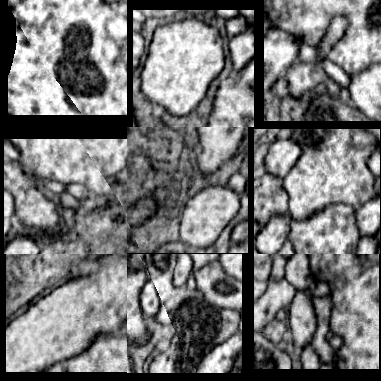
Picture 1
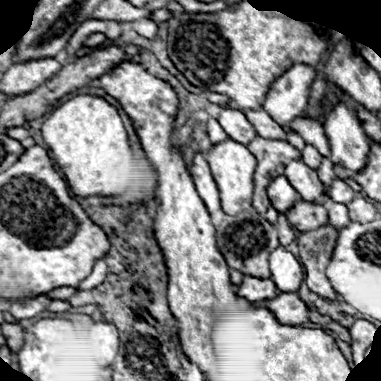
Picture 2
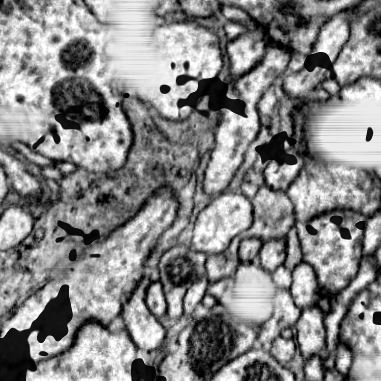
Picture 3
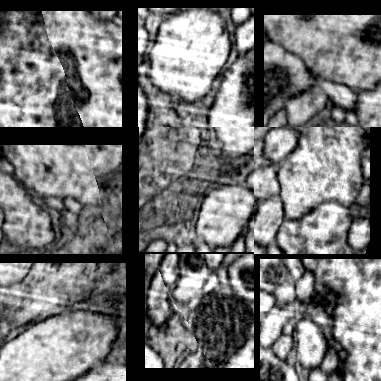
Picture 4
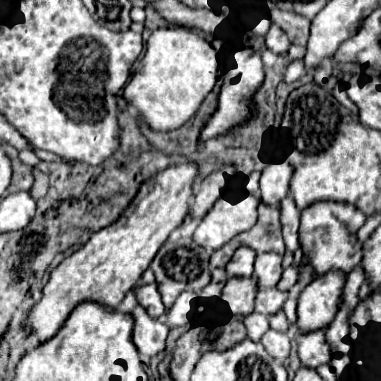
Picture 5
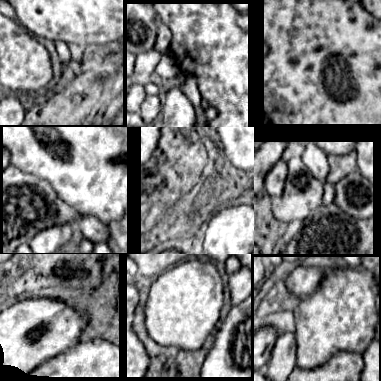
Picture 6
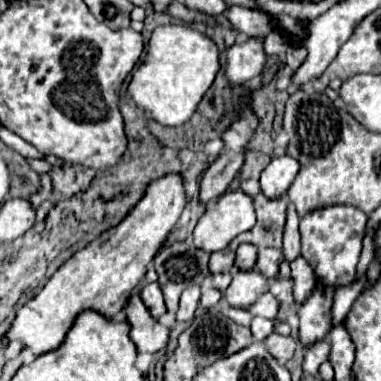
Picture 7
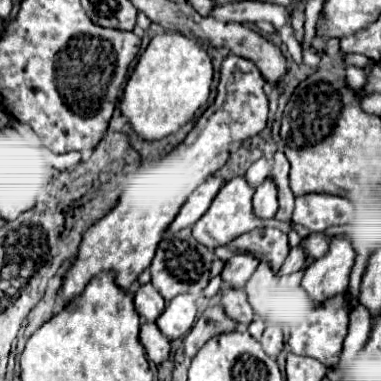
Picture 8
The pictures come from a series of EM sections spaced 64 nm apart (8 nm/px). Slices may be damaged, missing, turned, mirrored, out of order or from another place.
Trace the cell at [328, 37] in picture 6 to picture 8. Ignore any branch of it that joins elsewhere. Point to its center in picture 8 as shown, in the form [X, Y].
[52, 68]

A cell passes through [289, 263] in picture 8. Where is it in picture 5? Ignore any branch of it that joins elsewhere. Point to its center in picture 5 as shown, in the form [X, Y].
[290, 276]

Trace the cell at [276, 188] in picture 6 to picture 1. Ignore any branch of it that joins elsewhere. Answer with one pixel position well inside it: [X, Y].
[150, 305]

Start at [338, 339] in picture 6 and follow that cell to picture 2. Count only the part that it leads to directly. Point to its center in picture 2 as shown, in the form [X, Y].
[241, 53]

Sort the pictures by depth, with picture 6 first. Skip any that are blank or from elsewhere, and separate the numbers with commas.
6, 4, 1, 3, 7, 5, 2, 8

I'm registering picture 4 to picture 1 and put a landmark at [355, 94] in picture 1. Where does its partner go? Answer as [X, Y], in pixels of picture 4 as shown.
[355, 110]

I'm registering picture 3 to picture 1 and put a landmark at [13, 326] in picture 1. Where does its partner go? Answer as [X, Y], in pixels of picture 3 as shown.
[2, 326]

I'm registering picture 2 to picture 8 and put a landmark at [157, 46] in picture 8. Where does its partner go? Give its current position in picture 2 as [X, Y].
[53, 135]

